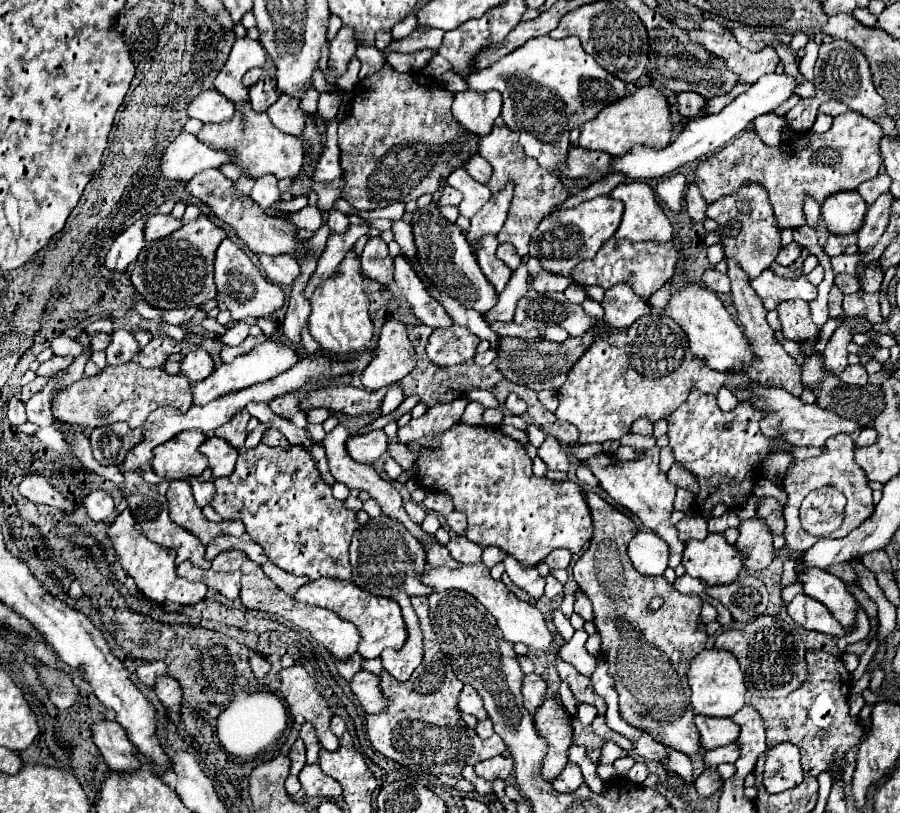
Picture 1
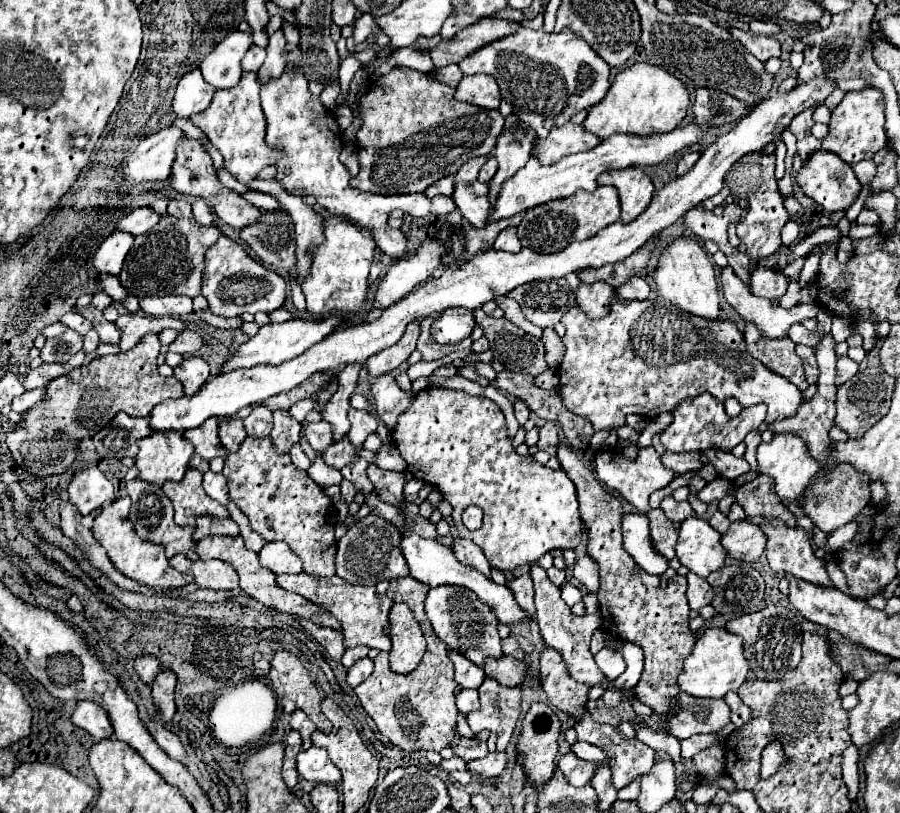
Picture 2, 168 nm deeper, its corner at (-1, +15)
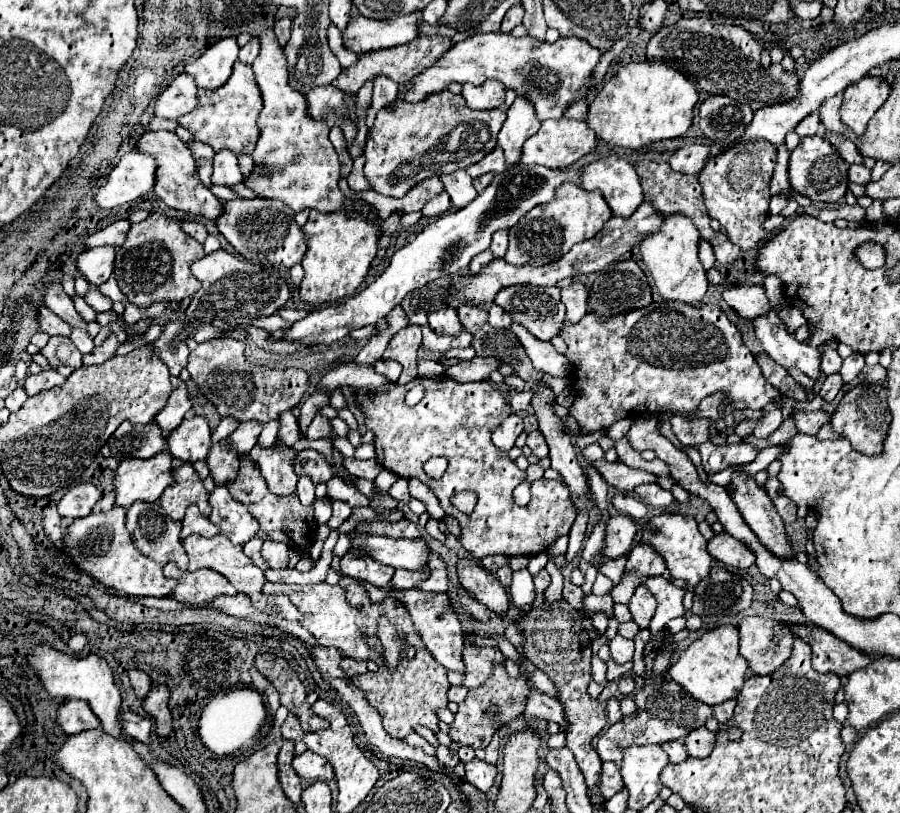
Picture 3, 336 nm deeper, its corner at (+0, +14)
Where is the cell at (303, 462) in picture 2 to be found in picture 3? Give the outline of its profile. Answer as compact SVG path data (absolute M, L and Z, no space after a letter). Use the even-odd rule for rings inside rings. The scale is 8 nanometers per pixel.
M299 476L297 496L299 496L301 504L313 504L313 500L315 500L315 484L311 484L311 478Z

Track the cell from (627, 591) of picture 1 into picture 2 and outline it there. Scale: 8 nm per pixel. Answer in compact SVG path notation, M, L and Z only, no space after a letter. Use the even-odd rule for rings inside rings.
M558 443L558 455L562 471L570 477L576 487L576 495L580 501L580 517L588 529L588 555L600 565L600 615L602 627L610 637L620 641L636 643L644 649L644 671L634 687L634 697L652 707L658 715L668 715L672 709L674 695L680 691L676 679L684 665L684 657L692 651L696 641L696 633L688 629L688 599L686 599L686 577L674 575L668 581L666 589L660 589L660 577L648 575L636 567L632 557L624 553L620 545L620 517L622 503L606 493L602 485L596 481L594 473L584 467L580 457L564 443Z

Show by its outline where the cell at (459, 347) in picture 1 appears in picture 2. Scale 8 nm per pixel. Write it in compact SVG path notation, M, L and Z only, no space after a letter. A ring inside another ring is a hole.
M446 309L432 323L432 339L440 345L454 345L470 337L474 325L474 315L468 309Z

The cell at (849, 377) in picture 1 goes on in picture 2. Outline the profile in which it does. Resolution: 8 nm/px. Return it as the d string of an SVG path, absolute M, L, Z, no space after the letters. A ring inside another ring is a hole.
M840 357L836 363L836 385L846 383L858 373L858 363L854 363L850 357Z

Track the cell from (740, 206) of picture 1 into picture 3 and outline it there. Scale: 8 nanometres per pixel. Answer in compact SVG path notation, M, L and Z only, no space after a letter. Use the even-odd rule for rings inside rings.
M755 140L749 144L737 144L711 158L699 174L699 184L703 186L703 198L709 216L721 222L721 230L743 252L759 250L759 246L763 246L763 242L773 236L763 228L763 222L769 216L769 182L773 178L775 162L775 146L765 140Z

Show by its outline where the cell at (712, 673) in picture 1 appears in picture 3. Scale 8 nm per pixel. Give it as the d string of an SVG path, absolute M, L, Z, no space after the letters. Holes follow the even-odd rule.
M717 626L709 632L705 632L687 650L683 650L679 660L669 668L669 676L693 698L697 698L709 706L717 706L725 700L739 696L741 686L745 682L747 668L749 668L747 660L739 654L737 628L735 626Z

